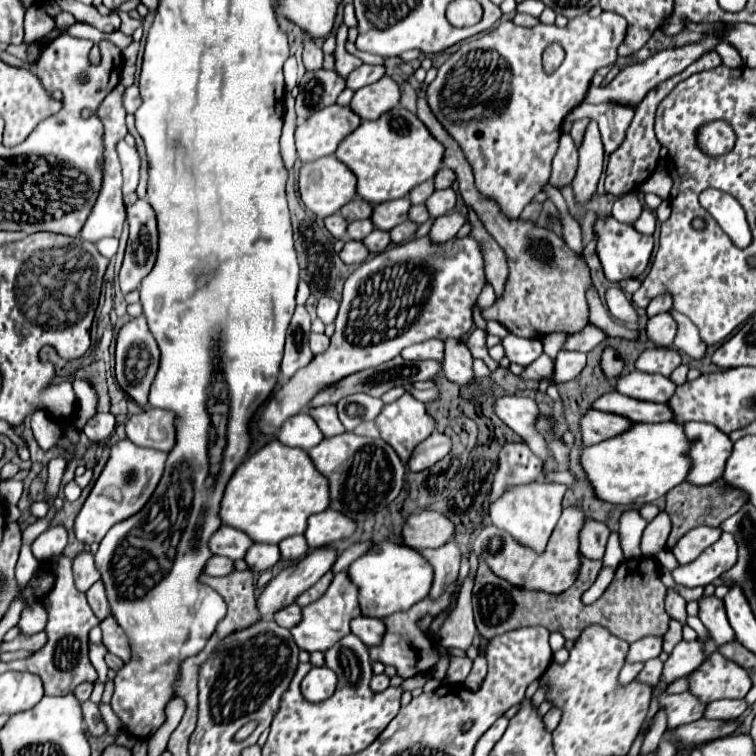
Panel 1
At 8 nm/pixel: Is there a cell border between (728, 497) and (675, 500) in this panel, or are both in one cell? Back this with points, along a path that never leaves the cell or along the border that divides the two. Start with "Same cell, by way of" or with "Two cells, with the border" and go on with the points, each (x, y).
Same cell, by way of (701, 496)

